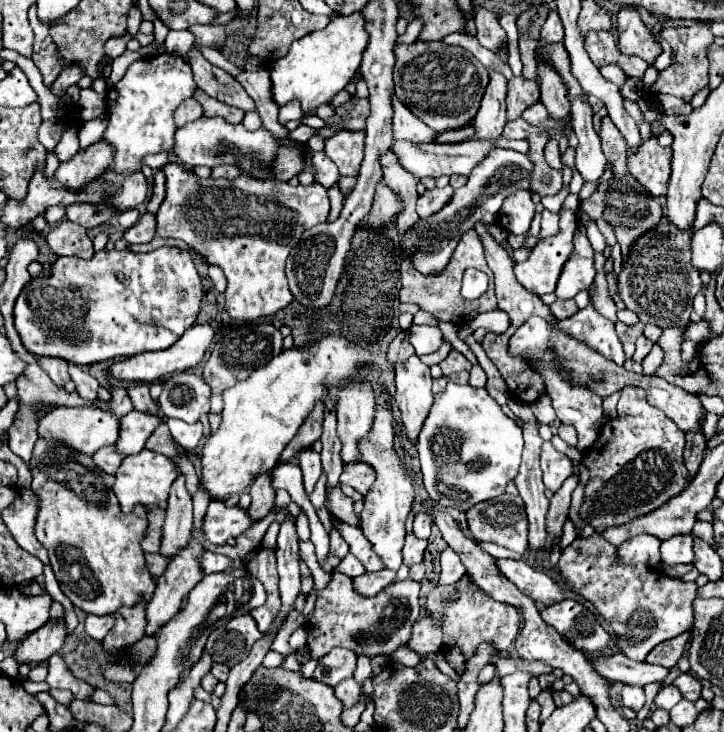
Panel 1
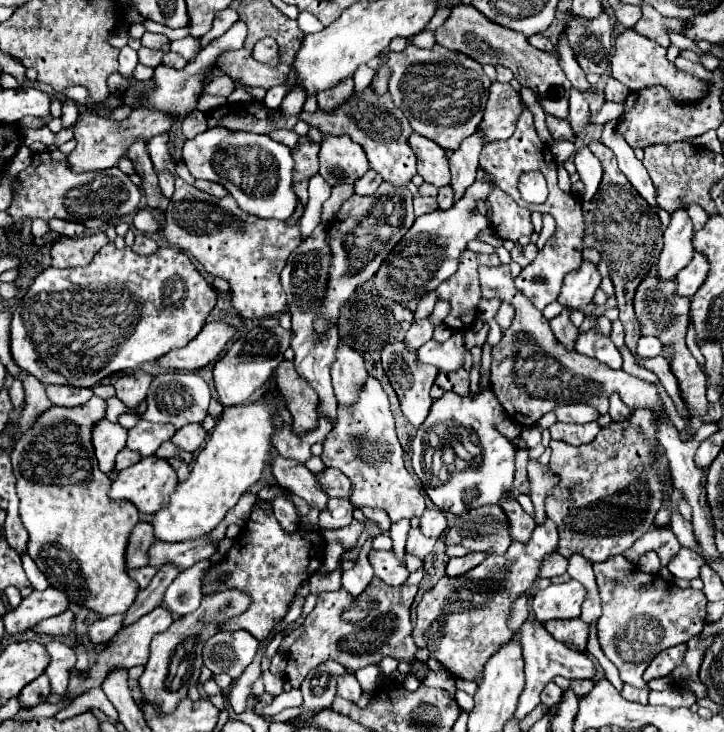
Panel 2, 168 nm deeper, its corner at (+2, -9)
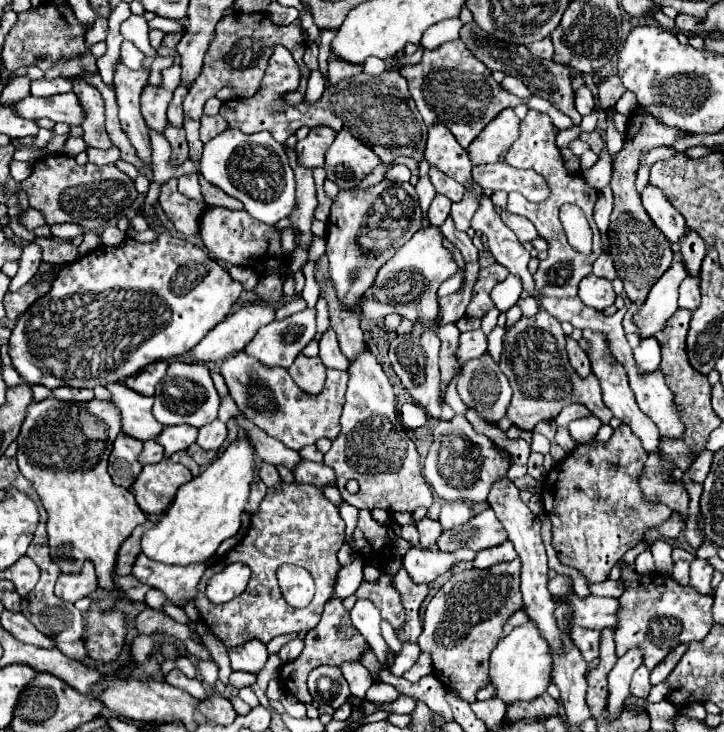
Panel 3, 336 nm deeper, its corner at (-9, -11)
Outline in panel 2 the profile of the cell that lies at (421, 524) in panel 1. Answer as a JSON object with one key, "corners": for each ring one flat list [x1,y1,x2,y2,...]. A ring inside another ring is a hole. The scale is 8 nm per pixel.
{"corners":[[426,508,422,518,420,518,420,528,422,528,424,534,428,534,432,538,438,538,448,528,444,512,440,512,436,508]]}

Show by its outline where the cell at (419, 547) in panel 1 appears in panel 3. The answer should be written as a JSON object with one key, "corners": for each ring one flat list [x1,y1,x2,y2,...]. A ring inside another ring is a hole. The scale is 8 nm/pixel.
{"corners":[[423,518,419,524,417,524,417,530,419,530,419,546,421,548,435,548,435,540,439,540,439,536,443,534,441,526,437,520,429,520,429,518]]}

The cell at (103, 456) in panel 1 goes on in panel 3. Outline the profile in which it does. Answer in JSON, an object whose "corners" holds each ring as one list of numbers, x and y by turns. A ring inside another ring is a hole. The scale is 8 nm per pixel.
{"corners":[[147,440,143,444,143,450,139,454,139,462,145,466,145,464,155,464,163,458,163,448,155,442,155,440]]}

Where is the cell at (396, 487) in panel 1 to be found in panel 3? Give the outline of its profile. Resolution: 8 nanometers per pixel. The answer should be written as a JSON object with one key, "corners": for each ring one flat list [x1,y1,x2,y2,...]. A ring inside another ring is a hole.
{"corners":[[365,350,349,366,349,386,341,414,341,434,333,440,331,450,323,460,337,474,337,488,345,502,359,510,383,508,387,512,413,512,419,506,433,504,431,488,427,486,415,444,405,434,395,406,393,386,377,358],[357,480,359,490,351,494,347,482]]}

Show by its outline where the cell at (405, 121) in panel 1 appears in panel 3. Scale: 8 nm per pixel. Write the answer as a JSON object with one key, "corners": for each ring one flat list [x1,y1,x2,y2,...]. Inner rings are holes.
{"corners":[[431,166,431,170,429,170,429,178,431,178,437,194,443,194,453,202,463,198,463,186,457,180,451,180,445,172,439,172,435,166]]}

